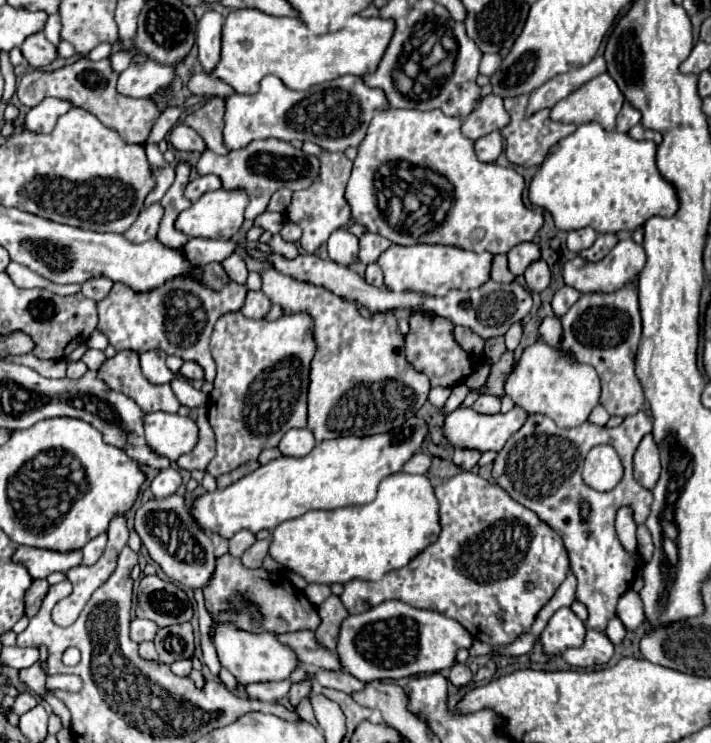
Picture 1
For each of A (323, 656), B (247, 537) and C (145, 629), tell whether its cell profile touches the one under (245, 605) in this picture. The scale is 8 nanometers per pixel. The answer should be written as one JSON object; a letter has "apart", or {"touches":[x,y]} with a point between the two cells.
{"A":{"touches":[295,631]},"B":{"touches":[233,556]},"C":"apart"}

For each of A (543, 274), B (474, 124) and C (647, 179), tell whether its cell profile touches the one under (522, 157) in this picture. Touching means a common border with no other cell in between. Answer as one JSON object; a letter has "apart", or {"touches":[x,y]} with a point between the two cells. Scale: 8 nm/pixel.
{"A":"apart","B":{"touches":[507,114]},"C":{"touches":[555,145]}}

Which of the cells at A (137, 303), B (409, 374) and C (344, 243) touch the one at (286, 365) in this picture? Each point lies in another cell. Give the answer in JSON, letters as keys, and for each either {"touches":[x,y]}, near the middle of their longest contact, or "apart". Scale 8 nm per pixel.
{"A":{"touches":[209,341]},"B":{"touches":[311,357]},"C":"apart"}

